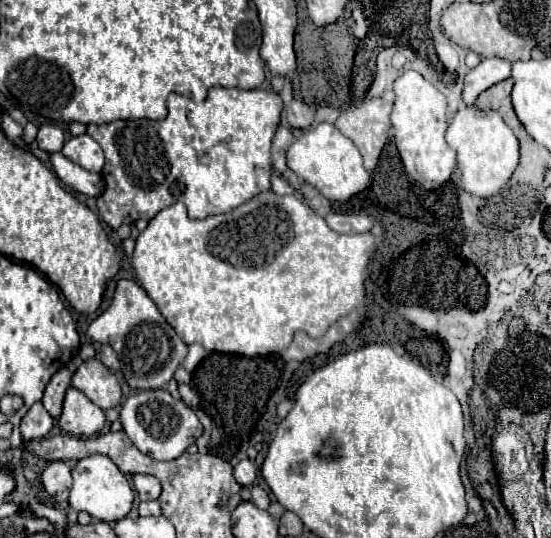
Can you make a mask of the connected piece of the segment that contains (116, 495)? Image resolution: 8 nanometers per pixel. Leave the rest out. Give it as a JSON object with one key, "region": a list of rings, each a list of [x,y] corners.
{"region":[[[87,456],[77,462],[73,468],[73,488],[69,496],[71,508],[77,512],[89,512],[95,520],[103,522],[117,522],[125,518],[133,506],[133,490],[127,482],[127,478],[121,474],[121,470],[115,466],[115,462],[109,456]]]}

